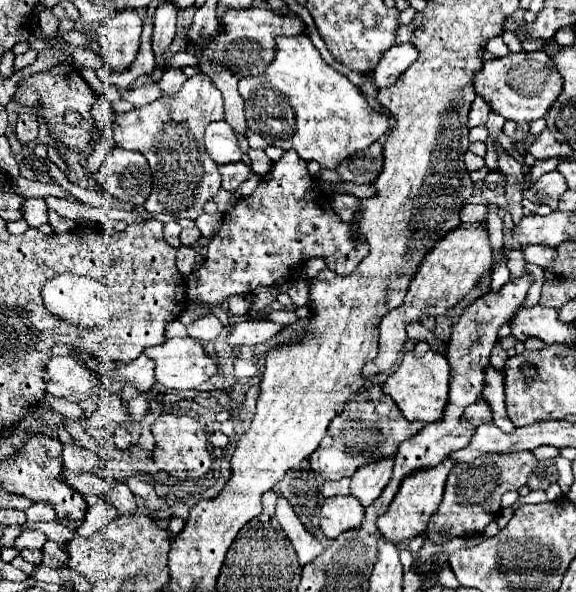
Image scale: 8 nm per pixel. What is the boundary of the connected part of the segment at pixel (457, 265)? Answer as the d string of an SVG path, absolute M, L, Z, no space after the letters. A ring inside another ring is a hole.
M463 223L459 231L451 231L451 235L447 235L447 239L443 239L443 243L439 243L439 247L435 247L435 251L427 255L427 259L423 259L423 267L419 267L419 271L415 273L415 279L409 285L405 303L399 309L389 311L389 315L381 319L379 355L363 367L363 379L371 379L377 373L383 373L395 367L399 353L403 351L407 341L407 325L413 321L421 321L423 317L429 317L429 315L431 317L447 315L491 271L491 263L493 263L493 257L491 257L491 245L487 237L487 225L475 227L475 225Z

